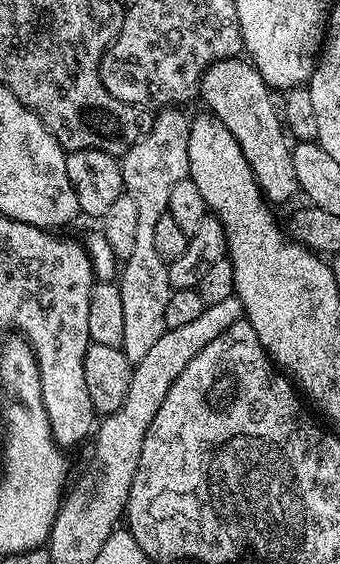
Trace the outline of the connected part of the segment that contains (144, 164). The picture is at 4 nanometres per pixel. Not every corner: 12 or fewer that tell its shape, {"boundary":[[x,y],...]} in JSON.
{"boundary":[[158,109],[119,158],[135,245],[118,283],[134,364],[173,291],[155,223],[189,177],[191,118]]}

